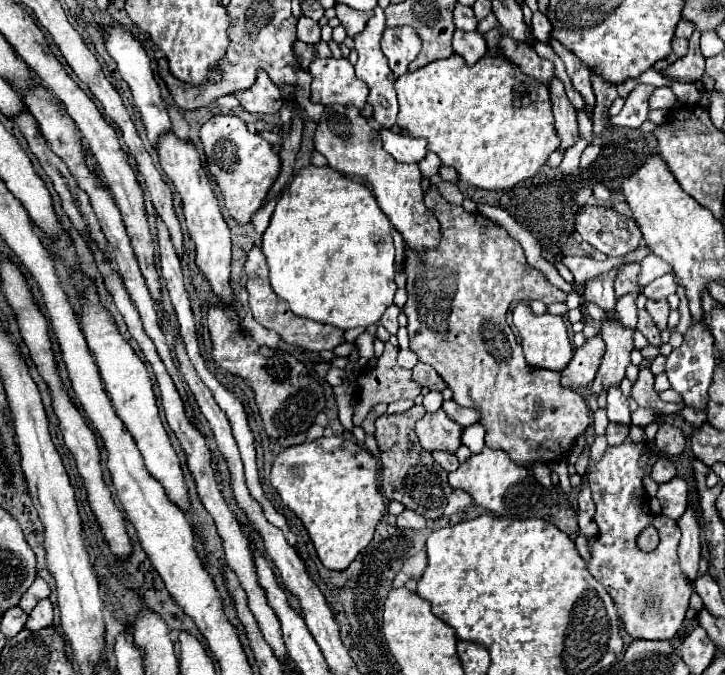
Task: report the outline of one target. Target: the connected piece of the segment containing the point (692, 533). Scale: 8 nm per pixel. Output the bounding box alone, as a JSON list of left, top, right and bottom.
[676,507,700,581]

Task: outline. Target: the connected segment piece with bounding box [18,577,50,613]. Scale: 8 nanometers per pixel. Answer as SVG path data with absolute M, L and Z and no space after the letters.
M36 577L36 579L34 579L34 583L28 587L28 591L22 595L22 599L20 599L18 607L20 607L20 609L24 609L26 613L30 613L30 611L34 609L34 605L36 605L40 599L48 597L48 595L50 595L50 589L48 589L46 581L44 581L42 577Z

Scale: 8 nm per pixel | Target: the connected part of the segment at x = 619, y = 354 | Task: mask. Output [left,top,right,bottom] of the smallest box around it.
[590,313,634,395]

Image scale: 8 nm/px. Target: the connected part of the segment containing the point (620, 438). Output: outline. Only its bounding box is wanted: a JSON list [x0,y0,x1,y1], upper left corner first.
[606,423,628,445]

